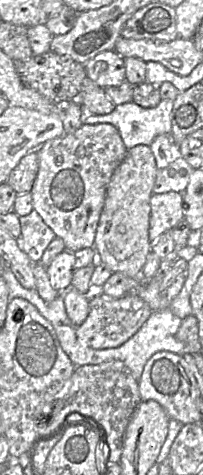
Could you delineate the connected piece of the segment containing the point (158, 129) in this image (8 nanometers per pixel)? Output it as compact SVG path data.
M162 99L152 108L144 108L134 102L116 105L115 109L104 115L87 114L83 124L109 123L114 125L126 146L131 149L137 145L150 146L155 137L171 134L172 99Z

